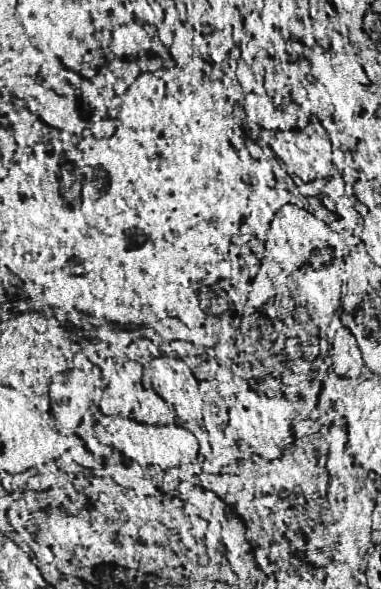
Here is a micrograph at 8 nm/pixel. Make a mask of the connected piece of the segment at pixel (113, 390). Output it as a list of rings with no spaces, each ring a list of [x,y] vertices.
[[[125,360],[117,368],[113,384],[103,390],[103,398],[99,402],[101,412],[107,416],[127,416],[131,408],[135,408],[137,398],[143,392],[141,376],[143,368],[137,362]]]

